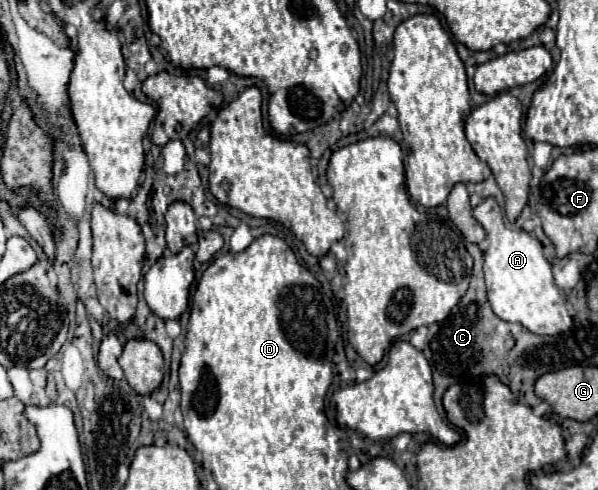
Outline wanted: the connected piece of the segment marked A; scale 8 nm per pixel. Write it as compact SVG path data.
M494 197L484 199L474 209L474 219L486 229L488 249L484 253L484 275L488 287L488 301L492 311L508 321L520 323L536 335L560 335L572 327L572 317L568 315L566 301L552 277L552 265L542 253L540 241L520 229L510 229L504 223L504 215L494 201Z

